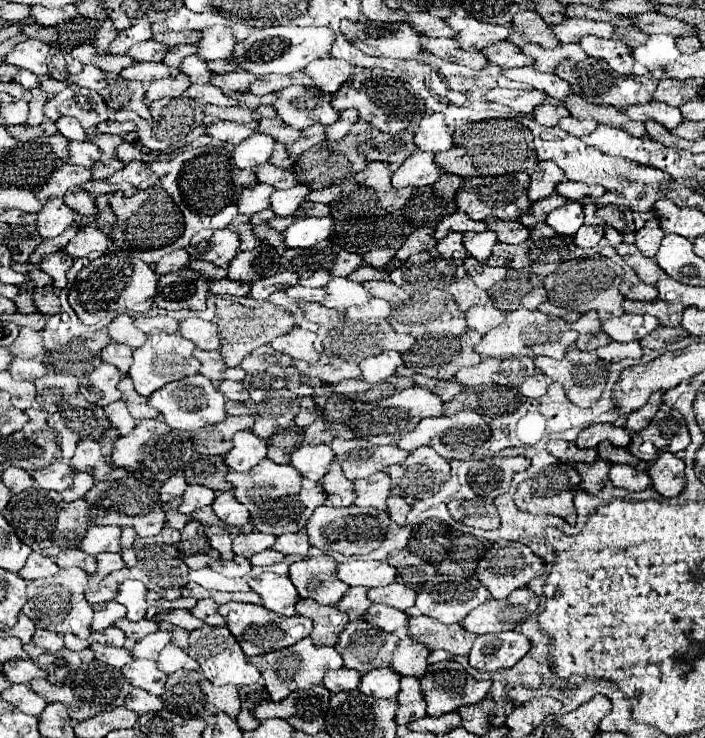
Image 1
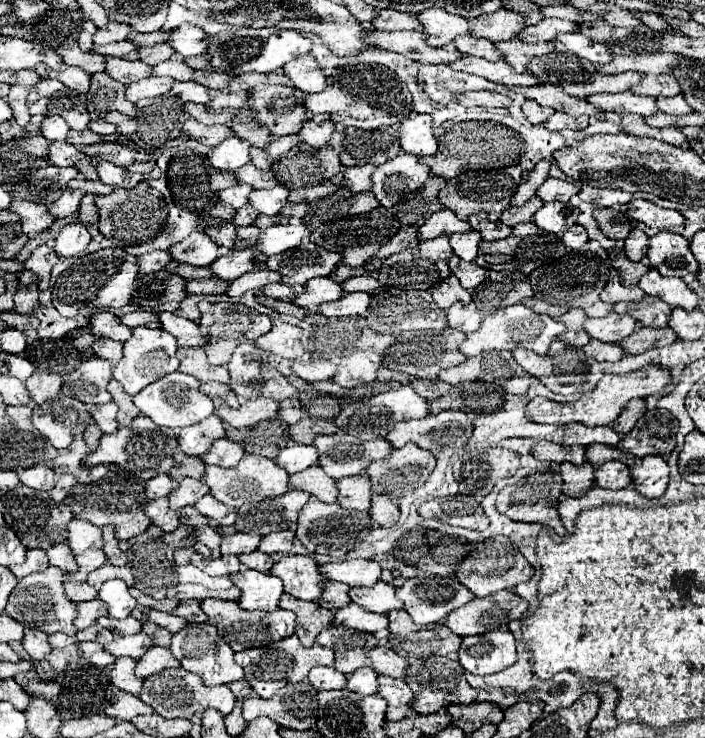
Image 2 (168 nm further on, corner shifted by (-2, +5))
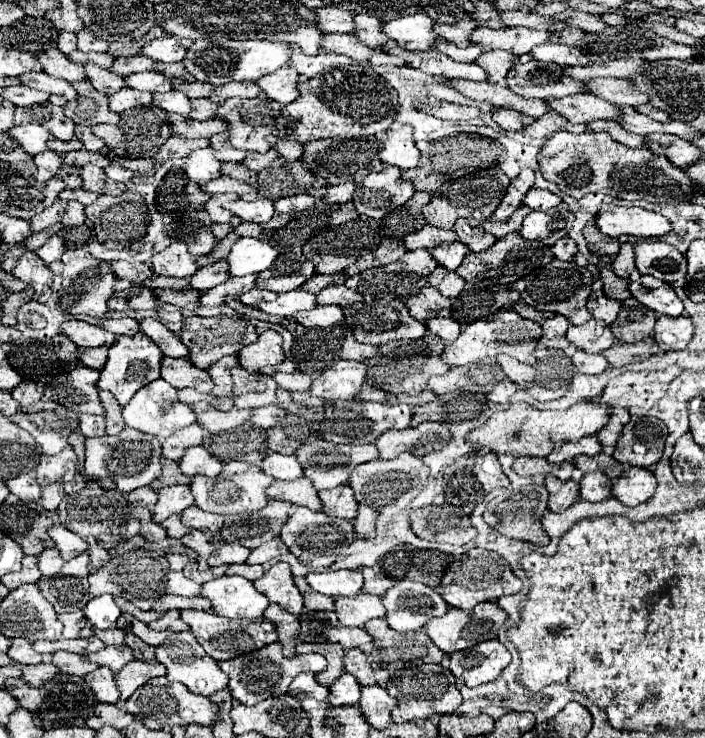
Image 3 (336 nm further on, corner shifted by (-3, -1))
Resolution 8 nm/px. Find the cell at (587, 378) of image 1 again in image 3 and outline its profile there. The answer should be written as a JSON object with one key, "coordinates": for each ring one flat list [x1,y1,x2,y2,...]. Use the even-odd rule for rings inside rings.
{"coordinates":[[537,348,535,358,537,362,533,366,505,354,499,354,495,362,511,382,521,390,527,390,537,402,561,398,575,374,571,358,563,350,555,348]]}

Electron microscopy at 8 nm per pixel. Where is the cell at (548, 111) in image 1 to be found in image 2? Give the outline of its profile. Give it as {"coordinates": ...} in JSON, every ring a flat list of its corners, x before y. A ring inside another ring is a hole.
{"coordinates":[[526,100,522,104,522,110,524,110,528,122,532,122,532,124,542,124,544,120,548,120,554,114,552,108,544,108,538,102,534,102,534,100]]}

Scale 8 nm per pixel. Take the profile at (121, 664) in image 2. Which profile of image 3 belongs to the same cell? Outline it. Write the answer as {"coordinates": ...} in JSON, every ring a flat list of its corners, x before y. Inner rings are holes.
{"coordinates":[[97,668,95,672,87,674,83,680,85,680,87,686,95,692,95,698,97,698,99,702,117,704,117,700,119,700,119,690,117,690,117,686,115,686,115,674,113,674,113,670]]}

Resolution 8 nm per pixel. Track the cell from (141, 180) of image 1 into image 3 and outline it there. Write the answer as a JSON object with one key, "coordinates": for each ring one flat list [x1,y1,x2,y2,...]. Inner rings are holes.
{"coordinates":[[87,164,79,170,79,176,83,180,83,184,81,184,83,190,91,190,97,194,119,194,123,190,123,184,111,182,99,166]]}

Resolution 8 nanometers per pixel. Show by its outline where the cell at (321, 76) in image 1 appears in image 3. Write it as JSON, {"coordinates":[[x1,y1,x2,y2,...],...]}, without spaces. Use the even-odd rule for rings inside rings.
{"coordinates":[[283,66,277,72,259,78,257,86,263,92,263,96,267,96,269,100,275,100,279,104,289,104,299,96,299,90,295,88,297,72,289,66]]}

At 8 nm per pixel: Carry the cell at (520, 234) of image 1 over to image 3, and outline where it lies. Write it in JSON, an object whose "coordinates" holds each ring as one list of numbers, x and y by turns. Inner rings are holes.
{"coordinates":[[459,218,459,220,455,222,453,230,455,230,455,234,457,234,457,240,463,242,471,252,483,252,483,250,487,250,489,246,493,246,495,240,497,240,495,236,487,234,483,228,479,228,479,226,473,228,473,226,469,226,469,222,463,220,463,218]]}

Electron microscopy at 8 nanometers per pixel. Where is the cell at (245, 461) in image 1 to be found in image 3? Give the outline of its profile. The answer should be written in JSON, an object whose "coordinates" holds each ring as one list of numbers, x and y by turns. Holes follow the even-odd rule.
{"coordinates":[[193,446,183,452,183,456,177,460,179,470,187,476,217,476,219,468,223,466,221,460,217,460,213,454,209,454,203,446]]}

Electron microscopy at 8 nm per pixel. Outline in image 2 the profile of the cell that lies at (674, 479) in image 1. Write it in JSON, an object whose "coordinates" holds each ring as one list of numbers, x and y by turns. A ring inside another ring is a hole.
{"coordinates":[[646,456,632,466,632,480,642,496,660,498,668,488,670,466,662,456]]}

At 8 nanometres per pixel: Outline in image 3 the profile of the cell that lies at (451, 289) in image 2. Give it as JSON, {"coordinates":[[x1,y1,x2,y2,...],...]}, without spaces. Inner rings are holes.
{"coordinates":[[427,286,425,292,417,292,415,296,405,300,405,306,407,306,409,314,419,322,425,322,431,316,449,316,451,314,451,300,445,298,433,286]]}

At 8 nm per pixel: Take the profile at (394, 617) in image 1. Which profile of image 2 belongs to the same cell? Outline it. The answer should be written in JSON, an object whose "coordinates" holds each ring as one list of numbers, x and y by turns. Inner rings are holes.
{"coordinates":[[348,604,346,608,340,608,334,612,334,626,348,626,360,632,378,632,382,628,388,628,388,616,368,612,366,608,358,604]]}

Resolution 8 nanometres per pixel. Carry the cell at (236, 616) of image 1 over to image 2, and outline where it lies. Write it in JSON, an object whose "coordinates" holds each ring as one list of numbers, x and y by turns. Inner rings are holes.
{"coordinates":[[202,600,202,610,208,614,208,622,218,628,222,640,226,640,236,652,256,646,274,644,282,638,288,638,296,632,296,614,290,610,276,610,276,612,262,612,262,610,244,610,236,602,228,600]]}

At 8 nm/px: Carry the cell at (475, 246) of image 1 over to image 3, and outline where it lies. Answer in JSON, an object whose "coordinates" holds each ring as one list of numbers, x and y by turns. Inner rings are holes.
{"coordinates":[[445,242,431,250,431,256,447,270,455,270,463,262,465,254,467,254,467,246,463,246,461,242,453,242,453,244]]}

